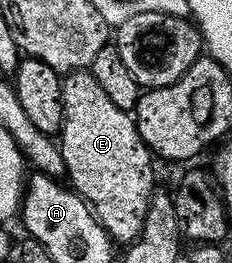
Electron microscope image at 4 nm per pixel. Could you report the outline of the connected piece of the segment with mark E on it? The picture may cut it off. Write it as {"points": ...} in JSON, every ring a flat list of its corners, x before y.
{"points":[[89,70,71,72,62,81,64,118,60,133,60,147,69,187,73,188,94,211,94,217,104,226,110,239,122,246,129,246,138,239,148,214,150,200,154,197,154,164,149,146,142,141,131,113,120,110,104,94,104,89,92,78]]}

